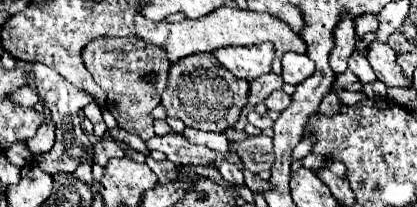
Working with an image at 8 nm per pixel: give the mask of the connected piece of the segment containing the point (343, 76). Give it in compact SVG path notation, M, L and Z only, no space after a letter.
M347 69L346 72L343 72L336 76L336 79L333 82L331 91L338 91L340 89L343 89L343 86L346 84L355 83L358 81L359 81L358 77L349 69Z

